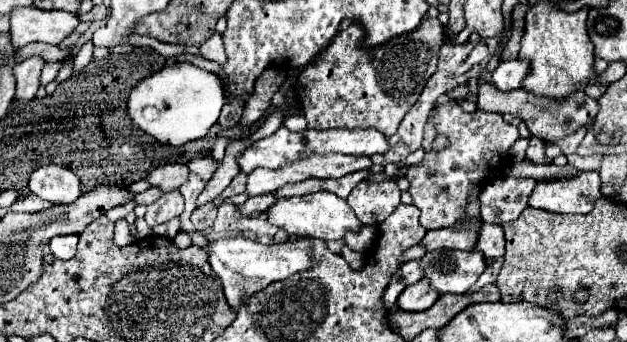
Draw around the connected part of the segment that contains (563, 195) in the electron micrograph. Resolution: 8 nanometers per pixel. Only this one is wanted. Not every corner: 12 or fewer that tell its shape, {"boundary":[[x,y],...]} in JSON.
{"boundary":[[598,172],[536,184],[528,204],[586,214],[602,198]]}

